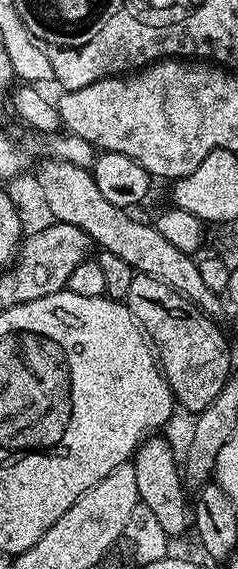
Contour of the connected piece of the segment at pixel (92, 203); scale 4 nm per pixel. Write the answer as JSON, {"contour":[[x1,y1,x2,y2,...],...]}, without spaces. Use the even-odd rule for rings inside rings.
{"contour":[[48,158,41,164,41,169,36,169,36,182,42,187,44,196,54,216,54,221,58,223,79,226,87,235,90,241,97,245,102,251,113,253,122,258,136,273,155,278,157,281,164,282,165,285,171,286,177,293,183,294,190,302,192,302,202,312,207,313,211,317,218,317,221,310,220,295,208,289,200,277,197,260,185,251,176,249,163,234,159,234,157,228,152,223,141,222,131,216,126,209,119,208,107,202,103,194,99,191,99,186,90,171,83,168,77,168,71,162,59,160,56,158]]}

